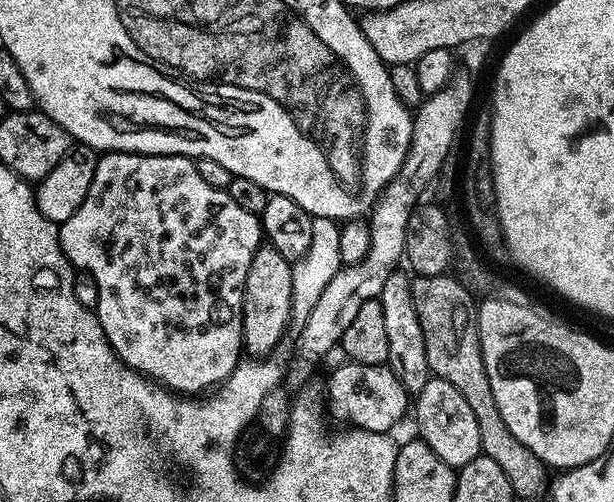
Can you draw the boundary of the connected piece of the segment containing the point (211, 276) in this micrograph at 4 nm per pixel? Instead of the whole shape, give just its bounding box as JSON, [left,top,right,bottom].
[58,152,263,396]

